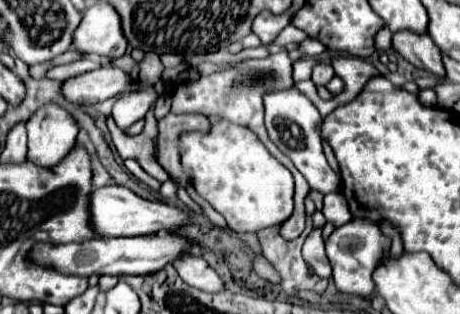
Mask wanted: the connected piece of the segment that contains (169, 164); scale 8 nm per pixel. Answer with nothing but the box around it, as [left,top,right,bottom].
[158,113,210,185]

